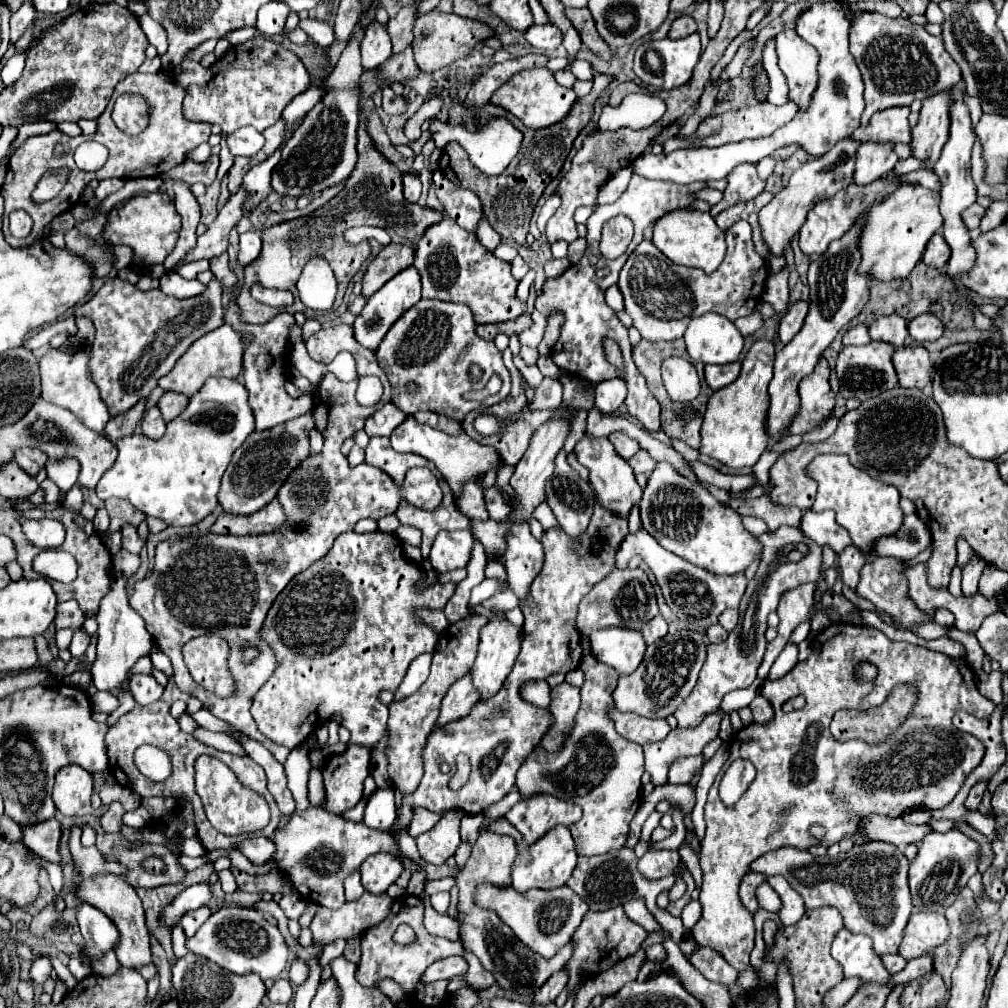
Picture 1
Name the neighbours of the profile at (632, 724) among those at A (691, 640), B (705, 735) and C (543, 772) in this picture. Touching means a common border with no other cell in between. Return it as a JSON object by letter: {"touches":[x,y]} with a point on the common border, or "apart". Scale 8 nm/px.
{"A":{"touches":[638,714]},"B":{"touches":[658,740]},"C":{"touches":[618,732]}}

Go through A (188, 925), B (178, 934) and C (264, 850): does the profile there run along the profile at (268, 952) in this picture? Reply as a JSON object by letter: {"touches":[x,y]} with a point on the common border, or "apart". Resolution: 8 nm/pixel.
{"A":{"touches":[201,925]},"B":{"touches":[186,945]},"C":"apart"}

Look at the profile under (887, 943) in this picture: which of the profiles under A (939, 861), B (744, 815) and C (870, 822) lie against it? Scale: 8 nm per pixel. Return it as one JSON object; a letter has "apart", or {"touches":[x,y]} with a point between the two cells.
{"A":{"touches":[909,887]},"B":{"touches":[774,850]},"C":{"touches":[885,842]}}

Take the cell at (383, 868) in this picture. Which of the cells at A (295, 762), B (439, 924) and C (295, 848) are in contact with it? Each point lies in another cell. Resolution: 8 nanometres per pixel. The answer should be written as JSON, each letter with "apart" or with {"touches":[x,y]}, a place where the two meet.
{"A":"apart","B":"apart","C":{"touches":[385,852]}}

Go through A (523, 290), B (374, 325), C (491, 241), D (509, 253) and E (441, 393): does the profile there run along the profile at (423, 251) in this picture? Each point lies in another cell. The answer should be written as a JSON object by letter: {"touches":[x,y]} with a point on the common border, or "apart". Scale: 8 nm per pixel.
{"A":{"touches":[517,296]},"B":{"touches":[420,280]},"C":{"touches":[482,243]},"D":{"touches":[500,258]},"E":{"touches":[454,302]}}

